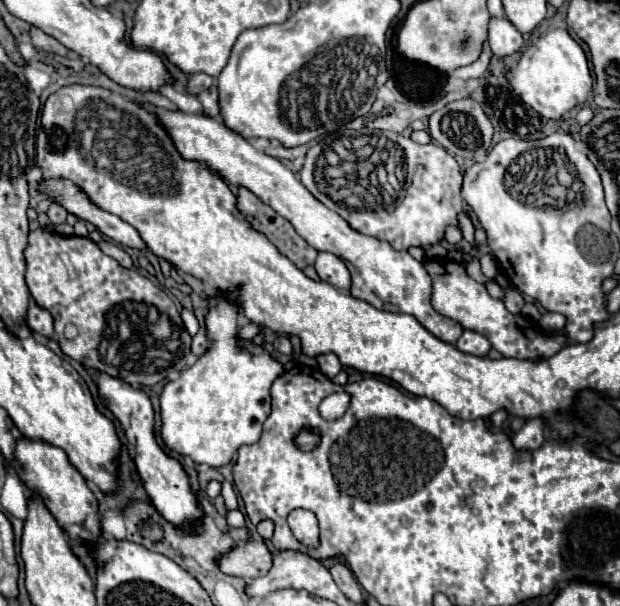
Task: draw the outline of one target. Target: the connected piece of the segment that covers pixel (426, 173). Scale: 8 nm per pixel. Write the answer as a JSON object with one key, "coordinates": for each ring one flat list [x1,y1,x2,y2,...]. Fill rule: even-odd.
{"coordinates":[[388,133,394,143,398,143,404,151,404,163,406,163,406,183,400,195,400,201,396,203,394,209,382,207,382,209,366,209,360,205,350,207,346,201,334,201,326,193,322,193,316,187,314,181,314,151,308,153,306,163,300,171,300,181,302,185,328,209,336,211,354,231,376,237,380,241,388,241,394,249,408,249,412,245,416,247,430,247,436,245,444,239,444,231,448,225,458,225,456,215,464,211,464,201,460,197,460,185,462,185,462,173,458,163,450,153,446,153,444,147,428,143,428,145,418,145,408,137,402,137,398,133]]}

